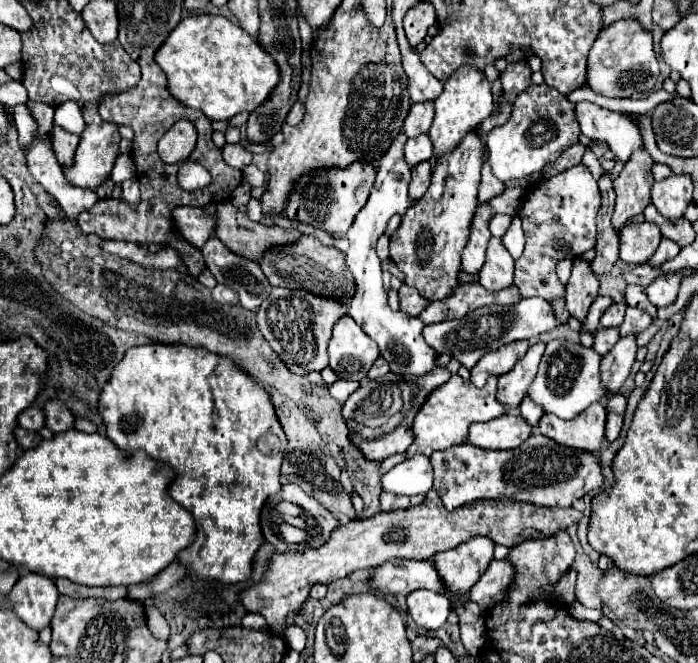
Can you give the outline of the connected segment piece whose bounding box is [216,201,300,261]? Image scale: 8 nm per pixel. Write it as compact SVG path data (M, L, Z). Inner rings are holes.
M224 201L218 203L216 237L232 253L250 261L258 261L260 255L264 255L264 251L270 251L276 245L290 245L298 241L300 231L254 223L230 201Z

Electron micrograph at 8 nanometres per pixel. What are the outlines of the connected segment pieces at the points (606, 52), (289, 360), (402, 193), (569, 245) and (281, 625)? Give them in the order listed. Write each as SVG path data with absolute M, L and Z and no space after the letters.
M620 19L616 23L610 23L608 27L604 27L598 35L598 39L594 41L590 53L588 53L588 71L586 71L586 85L596 91L598 95L604 97L632 97L634 93L644 93L654 89L656 81L660 77L660 65L656 61L654 55L654 47L652 47L652 35L648 31L642 29L642 25L636 19Z
M272 289L256 313L256 323L284 365L296 375L306 375L310 371L322 371L328 365L326 347L332 335L332 327L342 315L346 315L346 309L346 305L340 305L334 299L324 299L308 291Z
M402 133L396 137L392 147L386 151L384 159L378 161L378 173L376 173L372 193L368 197L368 203L356 215L356 221L348 231L350 249L346 251L346 263L348 263L350 273L356 279L356 295L350 301L348 313L378 343L380 355L388 361L392 373L420 377L438 367L436 351L432 351L432 347L428 347L428 343L424 341L424 337L422 337L424 323L418 317L410 317L402 311L392 311L388 307L388 297L386 297L386 291L382 289L380 259L376 255L376 241L384 233L388 219L394 213L406 213L406 209L410 205L410 197L408 197L410 167L404 161L404 151L402 151L404 143L406 143L406 137Z
M580 163L568 171L562 171L546 181L540 181L532 189L528 189L524 203L518 211L522 219L522 229L526 235L526 249L520 259L516 259L514 285L518 287L522 297L544 297L546 301L554 301L556 297L564 297L564 285L556 277L556 263L560 259L574 259L584 251L596 245L596 213L600 209L600 189L592 173Z
M432 489L426 493L424 503L390 513L378 513L368 519L352 519L346 525L332 531L328 543L318 549L304 551L300 555L284 555L276 553L270 561L270 569L262 583L246 589L240 599L248 611L262 613L278 635L284 635L286 617L300 609L306 601L312 585L316 583L334 583L344 579L348 573L358 569L378 567L390 559L406 557L406 559L430 559L438 551L454 549L456 545L482 535L492 539L498 545L514 547L528 539L544 539L554 535L560 529L568 529L570 525L578 523L582 513L574 507L566 509L550 509L550 507L536 507L532 503L516 503L516 501L472 501L464 507L448 511Z

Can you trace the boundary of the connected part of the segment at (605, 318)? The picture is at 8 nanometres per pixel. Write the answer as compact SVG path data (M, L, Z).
M614 303L614 305L608 307L606 313L602 315L600 325L602 325L602 327L620 327L622 321L624 321L624 311L626 311L626 305L624 305L624 303Z

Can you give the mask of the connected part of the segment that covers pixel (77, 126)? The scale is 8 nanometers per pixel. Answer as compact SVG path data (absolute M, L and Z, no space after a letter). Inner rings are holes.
M66 101L66 103L56 107L54 127L62 127L64 131L74 133L74 135L80 135L84 131L86 123L82 119L82 111L80 111L76 101Z

